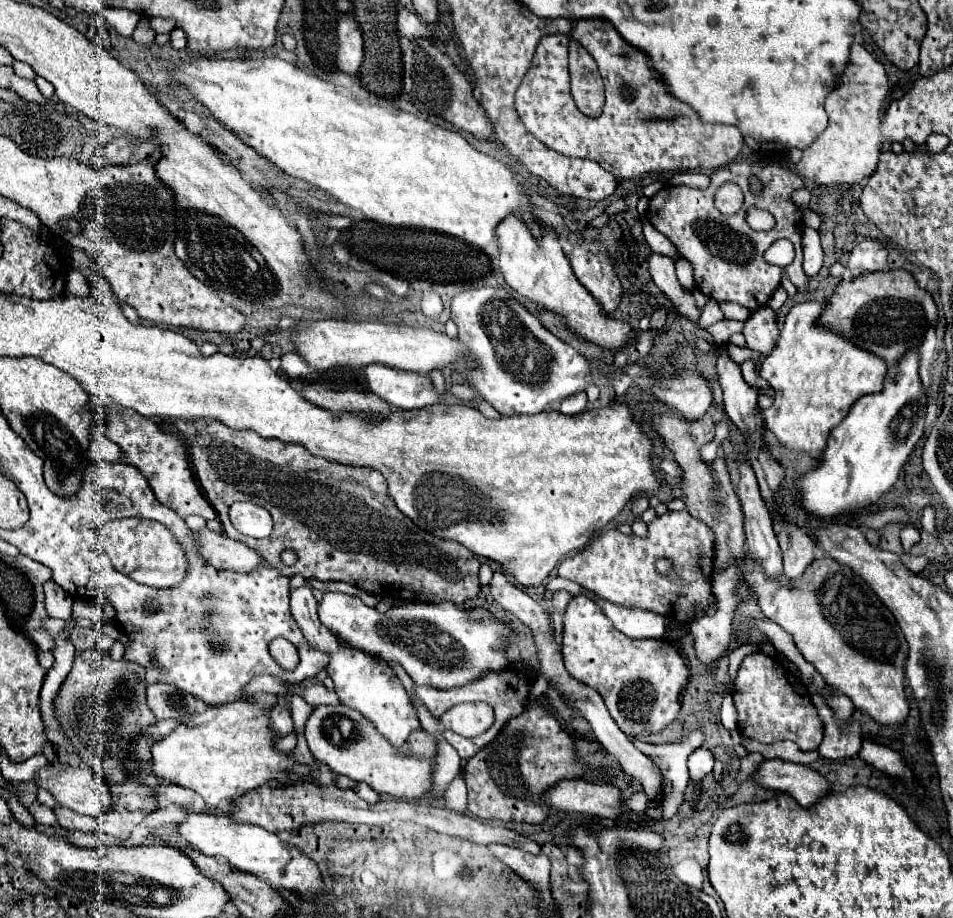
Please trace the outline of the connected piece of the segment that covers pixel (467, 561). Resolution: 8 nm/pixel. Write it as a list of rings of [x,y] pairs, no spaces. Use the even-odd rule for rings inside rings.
[[[211,421],[203,433],[197,433],[197,441],[189,445],[189,453],[205,497],[207,501],[211,501],[217,517],[221,519],[227,537],[227,509],[231,507],[231,503],[253,501],[271,513],[275,523],[271,537],[263,541],[239,537],[239,541],[259,551],[261,559],[267,565],[279,569],[287,577],[301,573],[305,579],[317,577],[319,581],[345,581],[377,597],[423,603],[451,601],[453,605],[461,605],[467,599],[475,599],[481,591],[479,559],[471,555],[471,551],[465,549],[461,543],[437,539],[415,527],[411,519],[399,513],[399,509],[393,505],[387,495],[387,485],[383,483],[383,477],[375,471],[329,463],[327,459],[313,457],[309,451],[305,451],[303,445],[279,443],[277,439],[259,439],[253,431],[235,431],[215,421]],[[283,549],[293,549],[297,553],[297,563],[291,569],[281,563]]]

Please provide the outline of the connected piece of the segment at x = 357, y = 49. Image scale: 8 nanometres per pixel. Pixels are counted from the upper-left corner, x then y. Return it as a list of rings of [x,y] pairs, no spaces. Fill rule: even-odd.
[[[343,15],[339,19],[339,55],[337,67],[347,75],[355,75],[363,61],[363,37],[353,17]]]

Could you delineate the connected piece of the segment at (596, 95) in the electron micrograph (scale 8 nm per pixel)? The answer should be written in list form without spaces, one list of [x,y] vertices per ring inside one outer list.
[[[569,41],[569,73],[571,73],[571,95],[587,117],[599,117],[603,111],[603,79],[597,71],[593,57],[577,43]]]

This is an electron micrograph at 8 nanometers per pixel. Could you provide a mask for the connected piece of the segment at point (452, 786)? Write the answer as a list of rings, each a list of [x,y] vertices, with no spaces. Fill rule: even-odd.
[[[459,773],[447,787],[445,791],[445,803],[449,809],[455,809],[459,813],[465,811],[465,799],[467,799],[467,791],[465,791],[465,777],[463,773]]]

